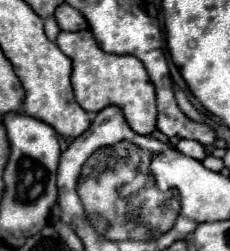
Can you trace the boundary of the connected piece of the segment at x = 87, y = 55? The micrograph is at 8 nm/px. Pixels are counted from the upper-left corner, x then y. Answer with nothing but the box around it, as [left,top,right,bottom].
[56,30,156,134]

